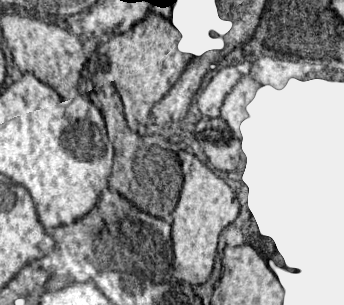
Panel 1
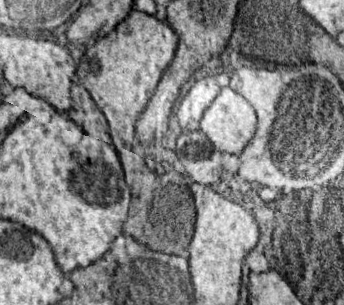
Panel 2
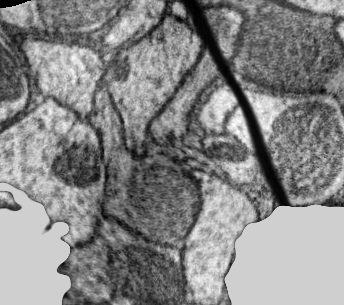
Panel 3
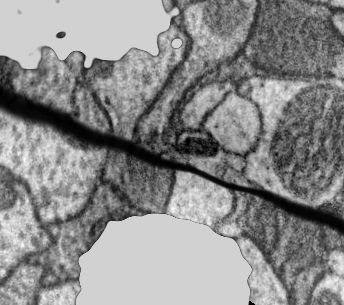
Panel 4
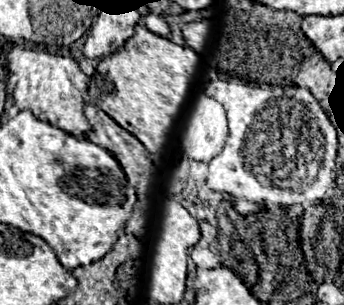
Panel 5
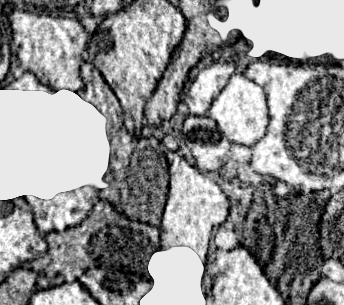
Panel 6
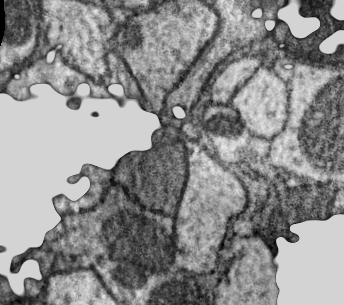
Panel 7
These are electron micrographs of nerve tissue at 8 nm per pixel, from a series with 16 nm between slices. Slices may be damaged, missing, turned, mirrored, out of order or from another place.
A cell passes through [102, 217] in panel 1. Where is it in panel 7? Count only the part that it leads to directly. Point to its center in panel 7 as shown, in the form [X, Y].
[119, 228]

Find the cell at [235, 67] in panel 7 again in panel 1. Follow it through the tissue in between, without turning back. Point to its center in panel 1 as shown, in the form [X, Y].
[216, 94]

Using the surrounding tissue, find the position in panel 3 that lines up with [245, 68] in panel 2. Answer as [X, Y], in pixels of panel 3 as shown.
[249, 89]

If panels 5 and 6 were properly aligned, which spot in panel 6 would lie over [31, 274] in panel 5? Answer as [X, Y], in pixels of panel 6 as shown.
[4, 233]

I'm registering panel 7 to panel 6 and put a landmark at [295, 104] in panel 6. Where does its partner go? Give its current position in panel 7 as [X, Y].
[315, 103]

